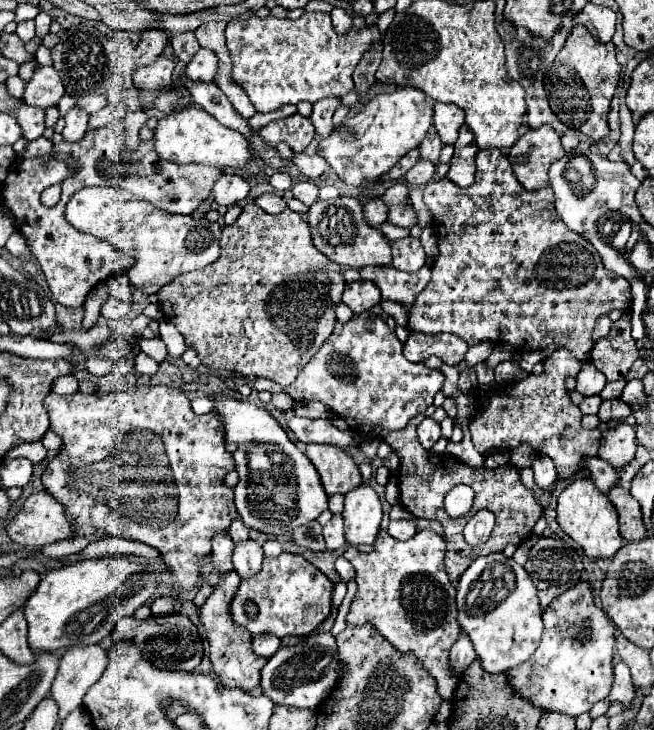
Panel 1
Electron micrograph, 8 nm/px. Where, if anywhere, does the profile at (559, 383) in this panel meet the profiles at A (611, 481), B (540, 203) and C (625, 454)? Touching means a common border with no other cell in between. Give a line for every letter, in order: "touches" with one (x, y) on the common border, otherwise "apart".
A: touches (588, 459)
B: touches (573, 353)
C: touches (600, 444)

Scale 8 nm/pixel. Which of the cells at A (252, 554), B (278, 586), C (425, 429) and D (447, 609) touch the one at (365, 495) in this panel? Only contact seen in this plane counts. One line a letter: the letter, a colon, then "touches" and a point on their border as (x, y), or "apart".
A: apart
B: apart
C: apart
D: touches (376, 537)

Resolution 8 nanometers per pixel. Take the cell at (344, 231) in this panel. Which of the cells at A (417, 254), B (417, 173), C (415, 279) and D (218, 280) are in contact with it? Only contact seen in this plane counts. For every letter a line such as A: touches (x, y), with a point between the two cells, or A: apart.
A: touches (391, 252)
B: apart
C: touches (376, 266)
D: touches (320, 250)

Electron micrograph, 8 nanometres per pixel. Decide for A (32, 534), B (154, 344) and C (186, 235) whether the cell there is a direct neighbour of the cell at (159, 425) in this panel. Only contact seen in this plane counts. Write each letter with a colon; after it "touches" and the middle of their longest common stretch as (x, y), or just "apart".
A: touches (63, 508)
B: apart
C: apart

